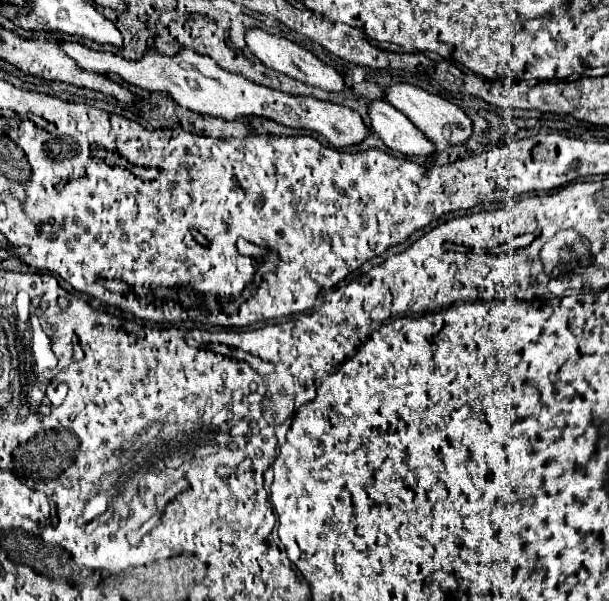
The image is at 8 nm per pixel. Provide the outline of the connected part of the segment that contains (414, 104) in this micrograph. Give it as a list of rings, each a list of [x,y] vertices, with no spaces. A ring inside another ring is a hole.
[[[395,83],[385,89],[383,99],[391,103],[395,109],[399,109],[401,113],[405,113],[405,117],[409,117],[409,121],[413,121],[413,125],[417,125],[417,129],[421,129],[421,133],[425,133],[425,137],[429,137],[439,149],[455,143],[465,143],[467,137],[471,135],[471,119],[457,105],[453,105],[451,101],[439,95],[431,95],[421,87],[409,83]],[[443,127],[449,127],[447,137],[443,135]]]

